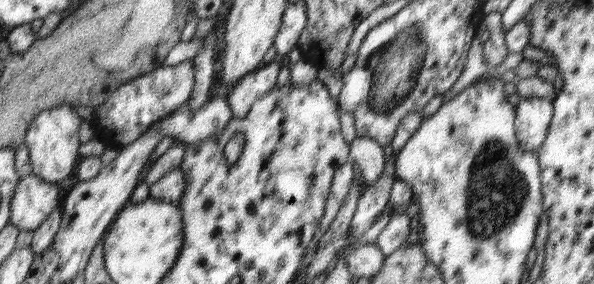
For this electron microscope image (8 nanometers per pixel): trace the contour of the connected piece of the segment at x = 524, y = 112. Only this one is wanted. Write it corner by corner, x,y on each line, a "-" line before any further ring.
546,97
514,99
515,132
523,152
536,151
547,136
553,116
553,100

